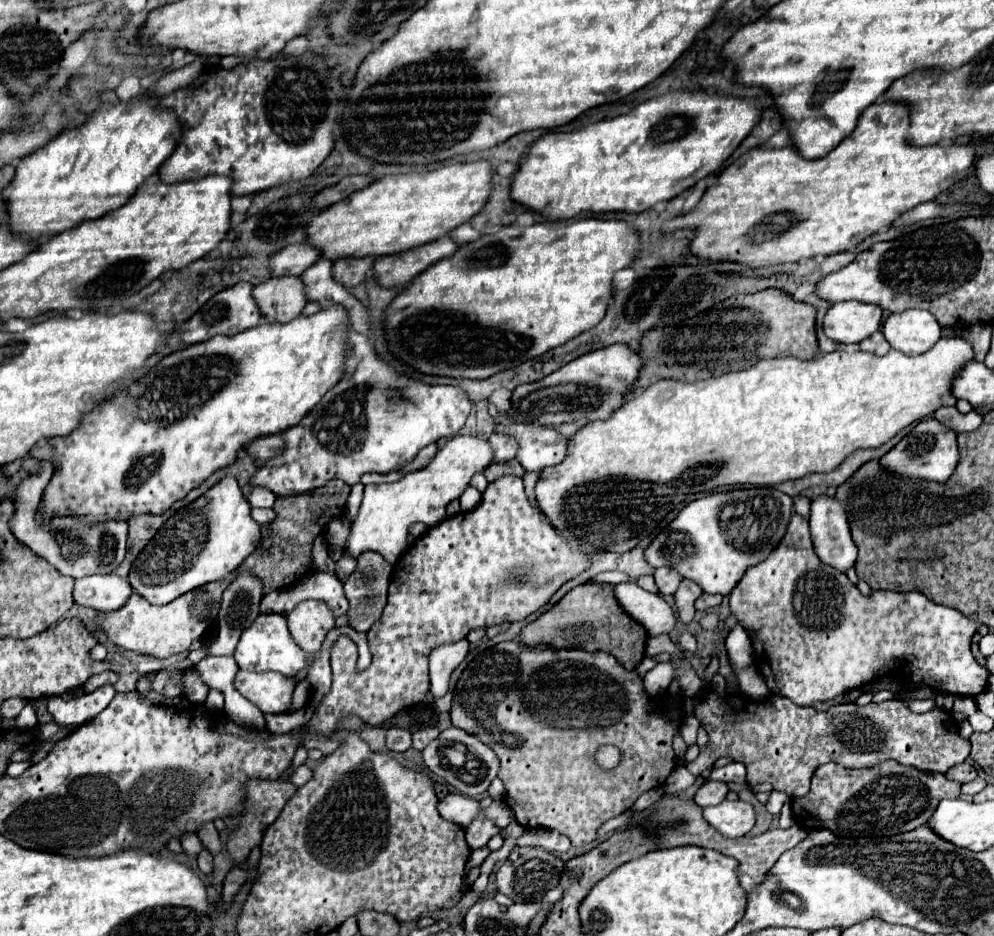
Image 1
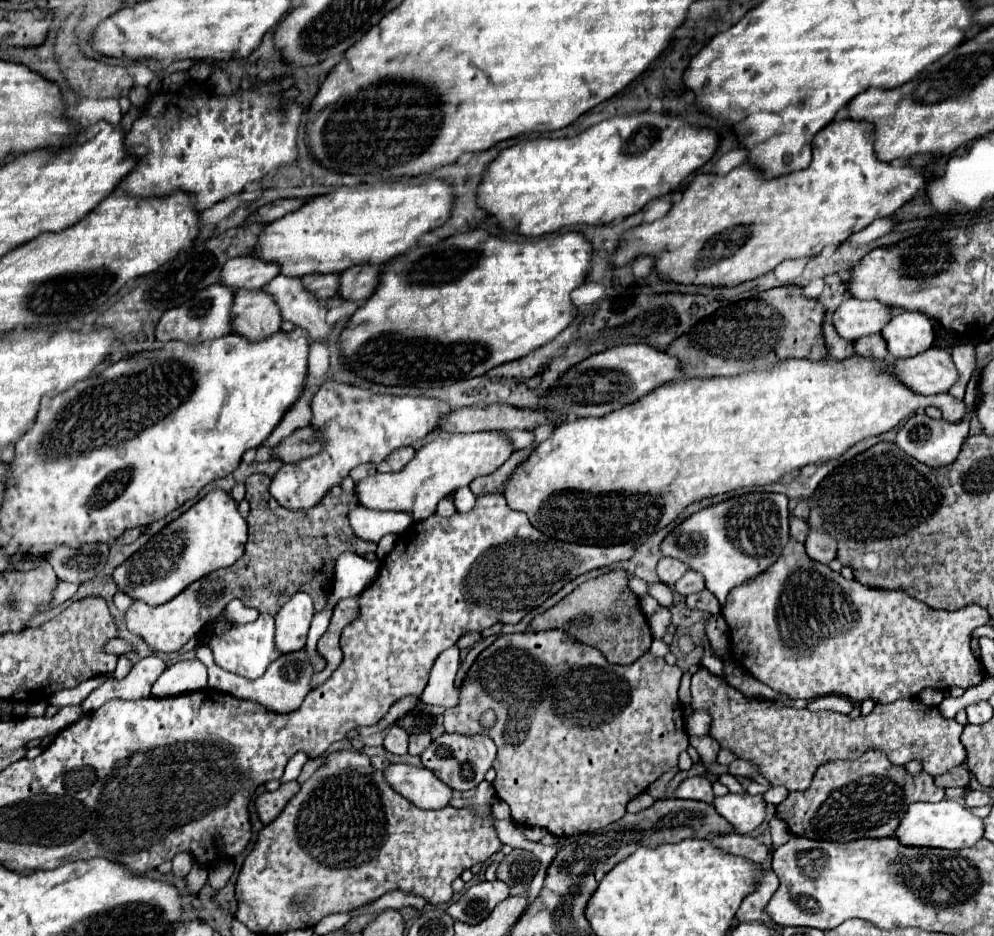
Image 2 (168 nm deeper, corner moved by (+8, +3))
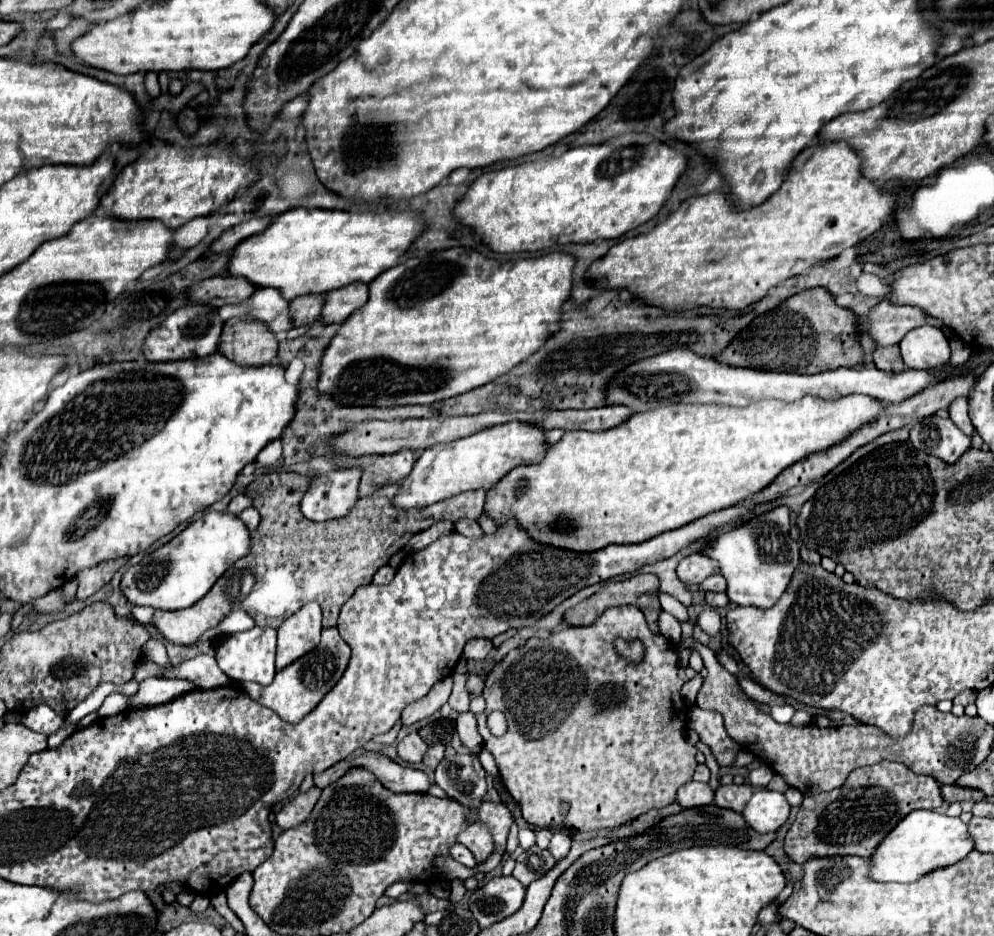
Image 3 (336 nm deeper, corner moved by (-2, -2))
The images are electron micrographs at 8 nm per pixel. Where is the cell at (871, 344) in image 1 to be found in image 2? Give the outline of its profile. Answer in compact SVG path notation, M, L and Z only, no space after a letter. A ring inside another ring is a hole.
M880 334L864 336L864 338L856 340L854 350L860 356L870 356L870 358L878 358L878 360L888 358L888 348L886 348L886 342L884 342L884 338Z

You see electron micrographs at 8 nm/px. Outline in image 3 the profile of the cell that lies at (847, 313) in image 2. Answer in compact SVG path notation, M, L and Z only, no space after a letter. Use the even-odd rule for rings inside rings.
M884 299L870 313L870 335L878 345L898 345L910 329L924 323L926 313L922 309L896 305Z

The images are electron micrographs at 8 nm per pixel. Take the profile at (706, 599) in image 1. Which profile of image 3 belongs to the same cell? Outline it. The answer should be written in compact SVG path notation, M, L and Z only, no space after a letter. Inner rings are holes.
M708 591L708 593L706 593L706 603L708 603L710 607L714 607L714 609L724 607L724 605L728 605L728 595L726 595L726 593L714 593L714 591Z

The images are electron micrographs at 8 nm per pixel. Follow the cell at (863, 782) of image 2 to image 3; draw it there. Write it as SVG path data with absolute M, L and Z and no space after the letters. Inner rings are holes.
M896 761L860 767L848 775L848 781L842 787L804 797L796 821L786 835L784 851L798 865L814 857L870 857L882 837L886 837L910 811L938 809L942 803L940 785L934 777L916 775L906 765Z

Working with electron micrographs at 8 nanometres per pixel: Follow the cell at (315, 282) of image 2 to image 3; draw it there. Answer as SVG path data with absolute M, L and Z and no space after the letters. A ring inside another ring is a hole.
M304 295L290 301L290 315L294 317L294 327L314 323L322 313L322 305L324 295Z

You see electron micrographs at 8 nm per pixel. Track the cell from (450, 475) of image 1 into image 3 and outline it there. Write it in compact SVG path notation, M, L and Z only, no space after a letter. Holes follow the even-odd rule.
M520 421L494 425L444 445L438 443L426 449L422 457L414 463L410 477L402 481L402 487L392 503L394 507L400 507L400 509L428 507L432 503L444 501L464 491L490 489L514 467L538 463L546 455L546 451L548 451L548 443L546 443L544 429L538 429L536 425L526 425Z

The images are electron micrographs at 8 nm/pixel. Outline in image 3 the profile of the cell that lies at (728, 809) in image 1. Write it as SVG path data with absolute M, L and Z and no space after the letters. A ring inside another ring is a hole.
M756 791L742 811L748 825L758 833L770 833L780 829L790 817L790 803L784 793L778 791Z

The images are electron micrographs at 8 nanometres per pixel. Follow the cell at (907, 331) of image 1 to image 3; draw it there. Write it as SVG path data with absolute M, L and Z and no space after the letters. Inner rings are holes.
M932 325L912 329L900 341L900 351L908 369L936 369L950 361L948 339Z

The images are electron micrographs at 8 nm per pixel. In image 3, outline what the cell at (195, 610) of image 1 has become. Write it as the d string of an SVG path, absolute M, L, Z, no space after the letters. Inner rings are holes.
M268 473L268 475L256 477L244 489L244 493L252 499L252 507L260 513L260 525L250 533L252 545L250 545L248 555L238 559L214 583L214 587L208 591L208 595L204 599L200 599L196 605L192 605L188 609L180 609L180 611L156 611L154 613L154 625L164 635L166 641L170 641L174 645L192 645L194 641L198 641L198 637L206 629L216 627L226 615L230 615L230 611L234 609L232 605L238 605L238 609L244 609L252 619L256 619L258 627L274 627L276 629L284 619L294 615L308 601L318 601L324 611L324 627L334 627L340 607L346 603L350 593L354 593L360 585L370 583L370 577L374 577L374 573L382 565L386 565L388 559L394 553L398 553L410 541L410 537L414 533L426 531L436 521L452 521L452 523L456 523L460 519L476 521L482 513L484 497L486 497L486 491L478 489L478 491L466 491L462 495L450 497L442 503L436 503L436 505L430 505L424 509L394 509L394 505L390 505L394 493L398 493L398 483L394 483L394 485L386 485L386 487L378 489L370 497L358 499L356 507L348 513L348 517L332 519L326 523L314 523L314 521L302 517L302 511L300 511L302 493L306 493L306 489L310 487L310 481L314 477L316 475Z

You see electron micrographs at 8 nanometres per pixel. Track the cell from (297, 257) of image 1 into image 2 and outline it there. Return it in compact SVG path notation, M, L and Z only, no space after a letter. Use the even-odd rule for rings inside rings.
M256 254L232 258L222 268L222 284L232 290L240 288L262 288L280 274L280 264L266 262Z

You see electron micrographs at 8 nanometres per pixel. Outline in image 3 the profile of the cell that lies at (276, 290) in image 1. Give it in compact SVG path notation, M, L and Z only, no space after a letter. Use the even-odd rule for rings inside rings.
M248 319L226 321L218 353L238 361L238 365L266 365L276 359L278 341L264 323Z

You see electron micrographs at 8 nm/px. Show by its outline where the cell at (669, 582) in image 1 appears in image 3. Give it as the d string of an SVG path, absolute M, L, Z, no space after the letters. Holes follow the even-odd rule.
M692 553L678 565L678 577L686 585L698 585L714 573L718 573L718 561L704 557L704 553Z

